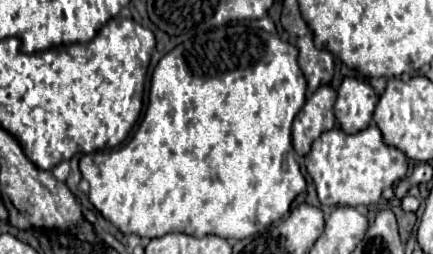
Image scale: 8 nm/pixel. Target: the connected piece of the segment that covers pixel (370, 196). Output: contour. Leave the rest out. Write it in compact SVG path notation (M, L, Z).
M370 123L364 131L346 135L342 129L334 127L324 131L314 143L312 151L306 155L306 171L314 181L318 201L322 205L376 205L382 199L382 191L392 187L394 181L402 179L408 171L406 155L382 141L380 129Z

